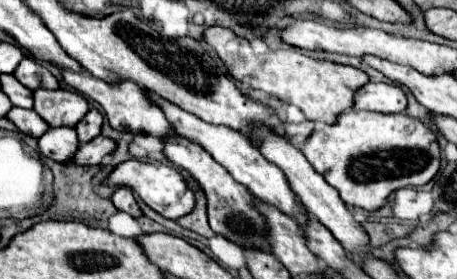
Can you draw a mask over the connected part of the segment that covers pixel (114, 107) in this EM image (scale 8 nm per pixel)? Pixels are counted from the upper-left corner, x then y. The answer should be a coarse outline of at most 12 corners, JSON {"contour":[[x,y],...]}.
{"contour":[[86,69],[60,73],[98,101],[114,129],[166,139],[176,133],[134,81],[106,85]]}

